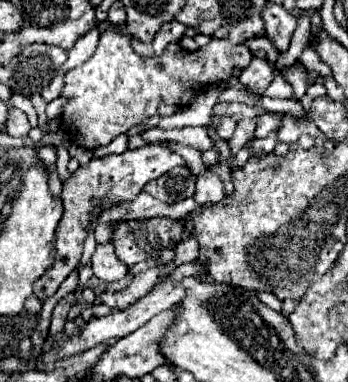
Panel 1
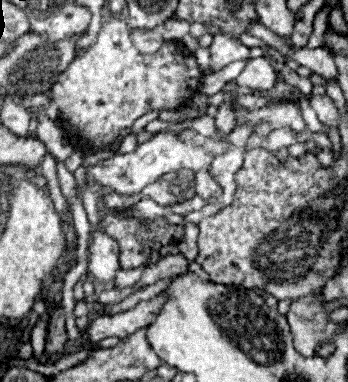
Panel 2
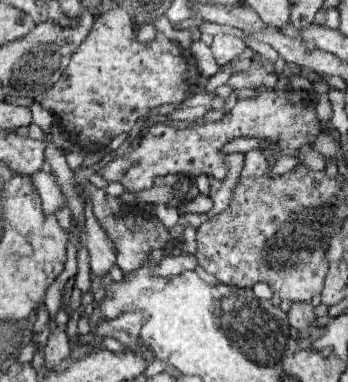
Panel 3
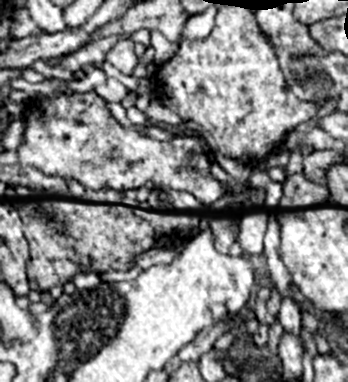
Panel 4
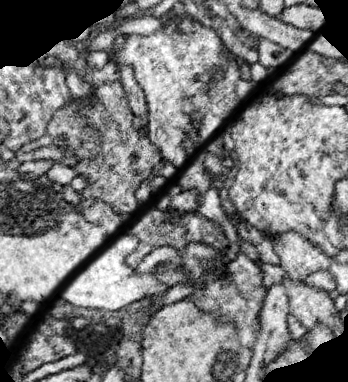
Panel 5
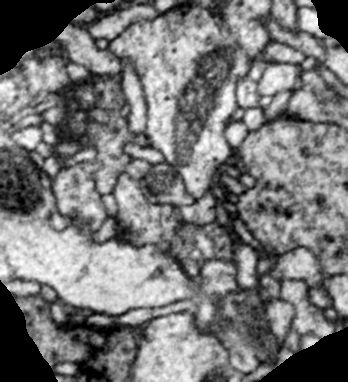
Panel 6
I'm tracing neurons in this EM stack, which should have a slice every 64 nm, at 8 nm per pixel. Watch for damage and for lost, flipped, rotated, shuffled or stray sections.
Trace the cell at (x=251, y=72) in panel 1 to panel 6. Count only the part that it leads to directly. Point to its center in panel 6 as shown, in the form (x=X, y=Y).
(x=248, y=97)

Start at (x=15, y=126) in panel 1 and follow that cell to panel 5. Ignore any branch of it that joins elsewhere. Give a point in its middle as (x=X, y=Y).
(x=323, y=280)

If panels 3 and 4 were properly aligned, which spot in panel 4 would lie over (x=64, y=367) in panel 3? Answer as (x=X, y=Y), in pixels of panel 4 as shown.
(x=283, y=357)

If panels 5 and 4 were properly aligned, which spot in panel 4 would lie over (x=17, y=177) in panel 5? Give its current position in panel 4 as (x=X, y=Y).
(x=55, y=307)

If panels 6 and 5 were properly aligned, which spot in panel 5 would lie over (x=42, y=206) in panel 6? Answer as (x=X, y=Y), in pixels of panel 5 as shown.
(x=55, y=227)

